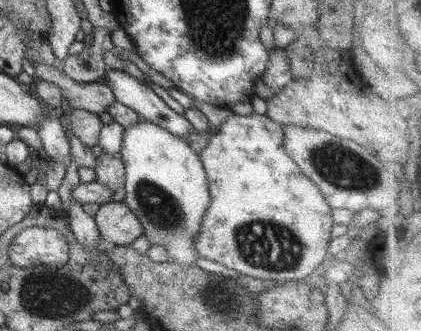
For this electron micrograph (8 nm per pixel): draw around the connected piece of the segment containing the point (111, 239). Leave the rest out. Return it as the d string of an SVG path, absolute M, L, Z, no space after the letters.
M106 202L94 215L100 235L109 245L131 245L144 233L138 217L125 204Z

